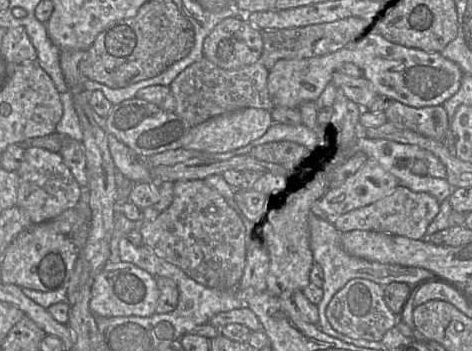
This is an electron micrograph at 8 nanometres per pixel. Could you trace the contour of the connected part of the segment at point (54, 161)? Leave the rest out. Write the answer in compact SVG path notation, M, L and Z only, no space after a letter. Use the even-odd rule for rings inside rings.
M39 147L26 148L16 170L18 177L16 206L28 214L32 224L41 224L60 215L78 203L82 188L59 153Z

